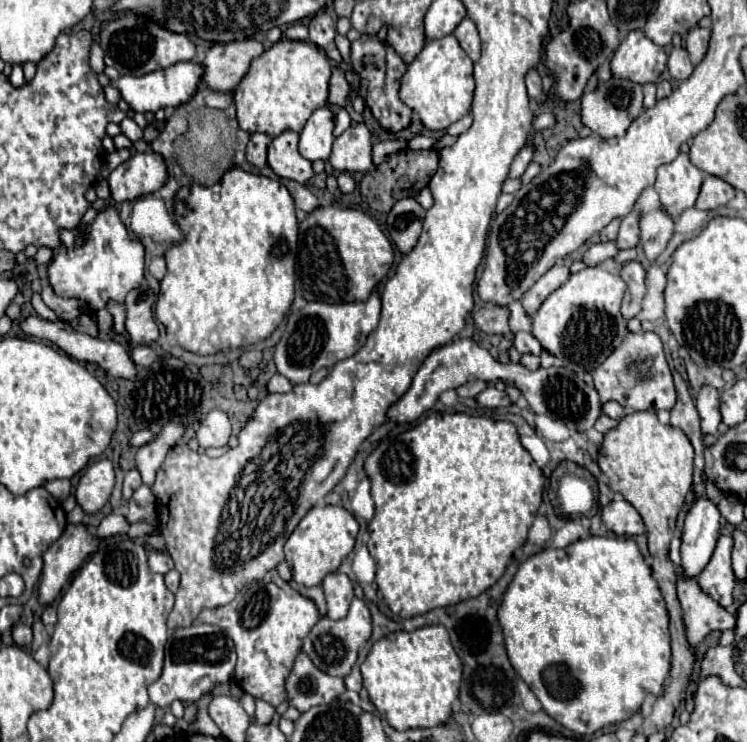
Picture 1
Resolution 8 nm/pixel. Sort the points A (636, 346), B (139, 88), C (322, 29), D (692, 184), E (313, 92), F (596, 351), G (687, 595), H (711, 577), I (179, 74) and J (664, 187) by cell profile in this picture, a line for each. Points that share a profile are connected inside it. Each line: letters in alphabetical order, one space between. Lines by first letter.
A
B I
C
D J
E
F
G
H

